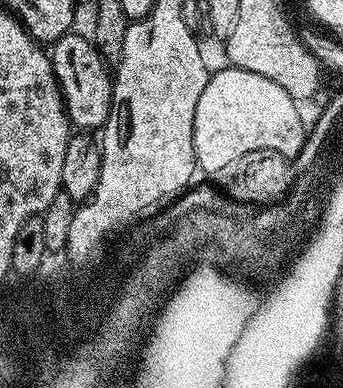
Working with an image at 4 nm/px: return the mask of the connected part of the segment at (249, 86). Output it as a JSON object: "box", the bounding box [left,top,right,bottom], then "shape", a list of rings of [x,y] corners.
{"box":[193,66,303,174],"shape":[[[223,66],[219,73],[212,75],[207,81],[205,90],[201,90],[201,98],[195,111],[193,126],[193,142],[195,143],[195,162],[200,173],[218,174],[221,166],[233,162],[233,158],[241,158],[241,154],[249,154],[253,150],[273,150],[282,156],[295,158],[303,148],[303,116],[299,113],[300,105],[277,82],[269,82],[269,78],[261,78],[261,74],[253,74],[249,70]]]}

